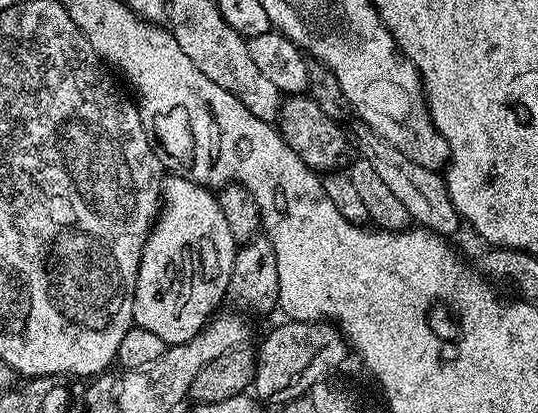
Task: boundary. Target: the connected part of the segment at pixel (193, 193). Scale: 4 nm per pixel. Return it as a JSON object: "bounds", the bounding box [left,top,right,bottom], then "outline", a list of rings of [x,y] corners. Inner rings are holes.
{"bounds":[134,177,236,347],"outline":[[[167,177],[161,187],[160,213],[146,235],[134,293],[134,325],[148,328],[148,332],[160,336],[167,347],[192,340],[192,336],[200,333],[219,309],[217,306],[221,304],[222,298],[224,302],[230,289],[230,273],[236,253],[232,228],[228,228],[228,220],[224,220],[224,212],[215,191],[198,186],[191,178],[177,177]]]}

